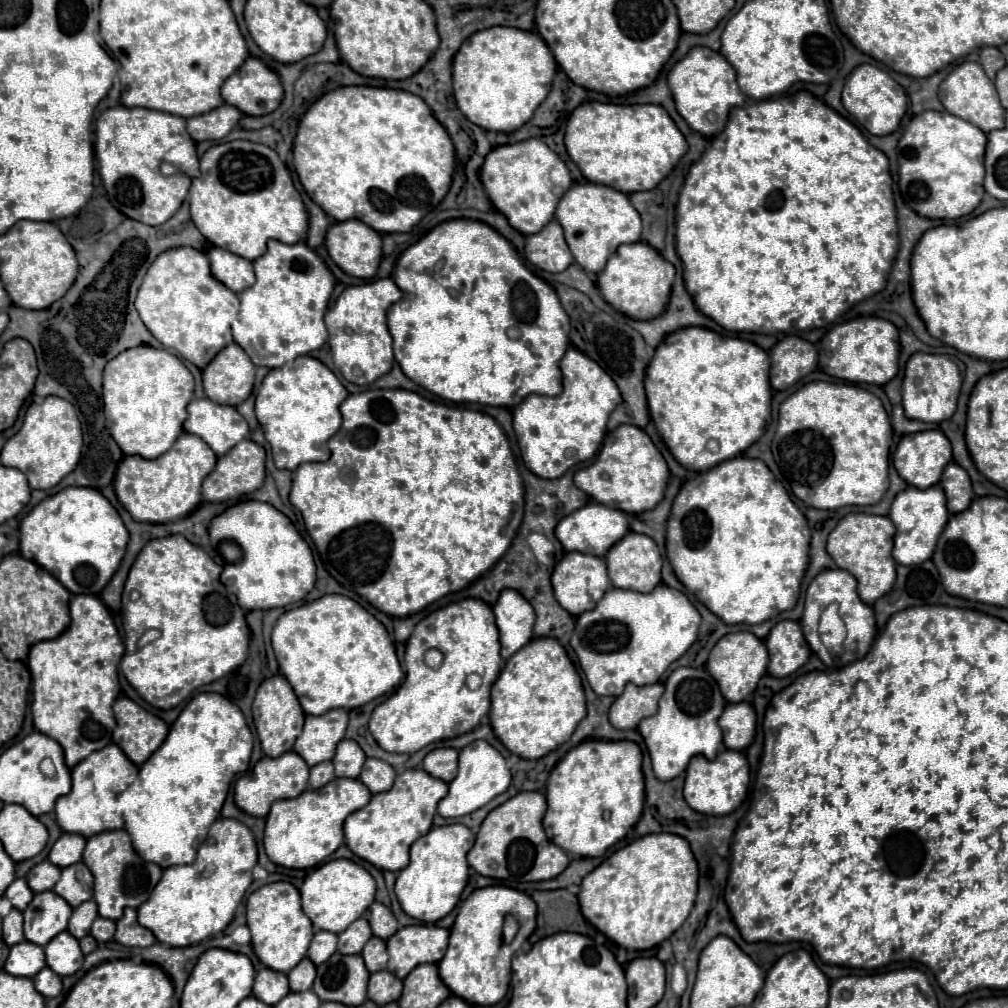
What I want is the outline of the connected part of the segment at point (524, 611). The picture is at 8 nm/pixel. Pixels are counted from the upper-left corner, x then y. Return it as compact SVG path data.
M502 590L492 610L500 630L502 658L510 658L532 640L532 626L536 620L534 608L518 590Z

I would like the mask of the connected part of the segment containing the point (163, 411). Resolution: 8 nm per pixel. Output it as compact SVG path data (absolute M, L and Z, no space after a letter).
M152 346L128 348L104 368L104 416L116 444L124 454L158 458L182 434L186 406L194 396L194 378L180 358Z

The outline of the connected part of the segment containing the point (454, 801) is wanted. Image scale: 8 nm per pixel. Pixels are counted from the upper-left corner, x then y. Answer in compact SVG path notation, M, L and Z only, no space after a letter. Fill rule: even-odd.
M474 740L472 744L460 750L458 774L450 782L450 792L446 794L446 798L438 802L438 814L444 818L456 818L456 816L470 814L478 810L480 806L488 804L494 796L502 794L510 786L510 780L512 776L510 776L504 756L496 748L492 748L486 740Z

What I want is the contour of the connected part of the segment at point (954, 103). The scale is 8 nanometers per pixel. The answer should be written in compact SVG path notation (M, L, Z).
M962 62L962 64L958 64L942 80L940 90L938 90L938 98L940 98L940 102L944 104L944 108L950 114L954 114L954 116L958 116L958 118L962 118L966 122L972 122L982 132L992 132L992 130L1004 126L1004 112L1006 110L998 102L998 92L994 88L994 82L990 78L986 78L986 72L976 62Z

